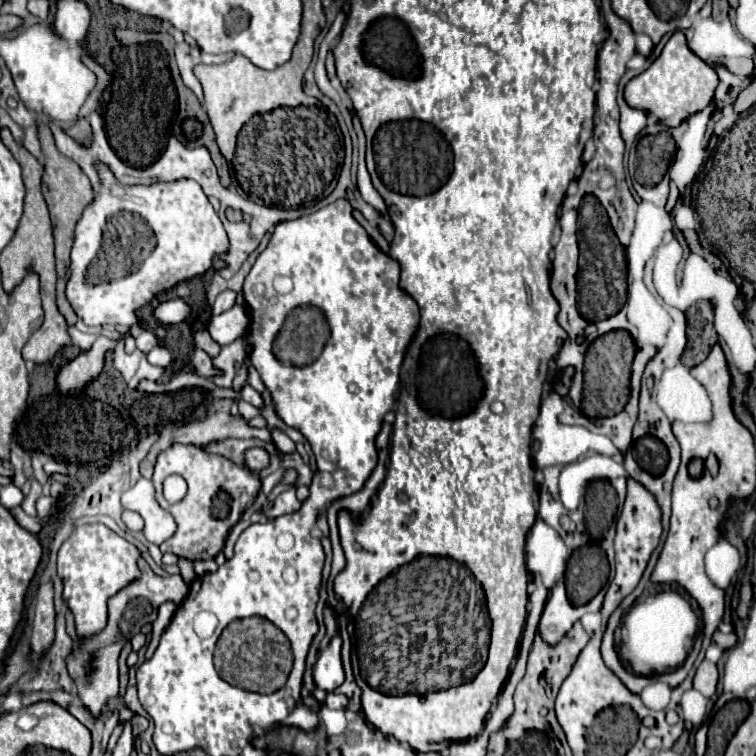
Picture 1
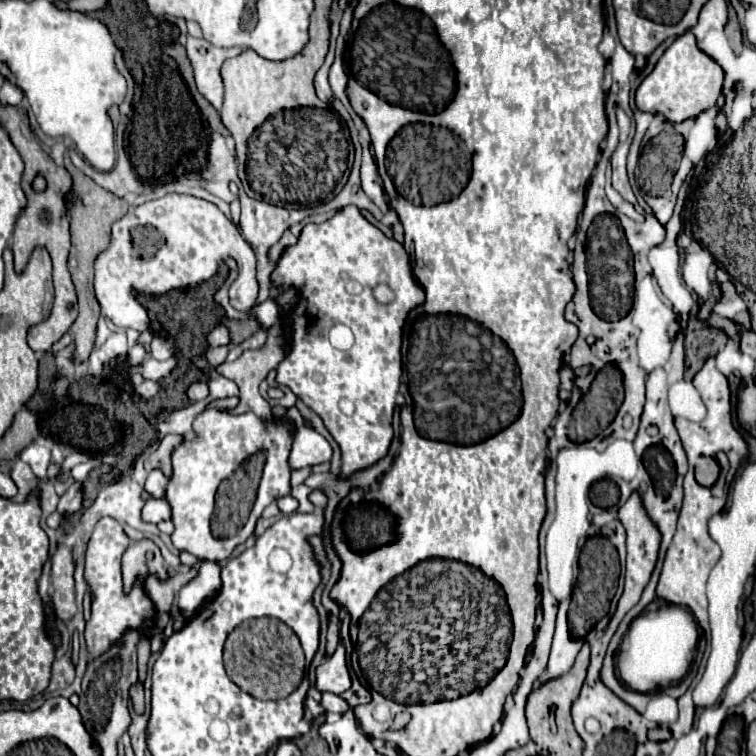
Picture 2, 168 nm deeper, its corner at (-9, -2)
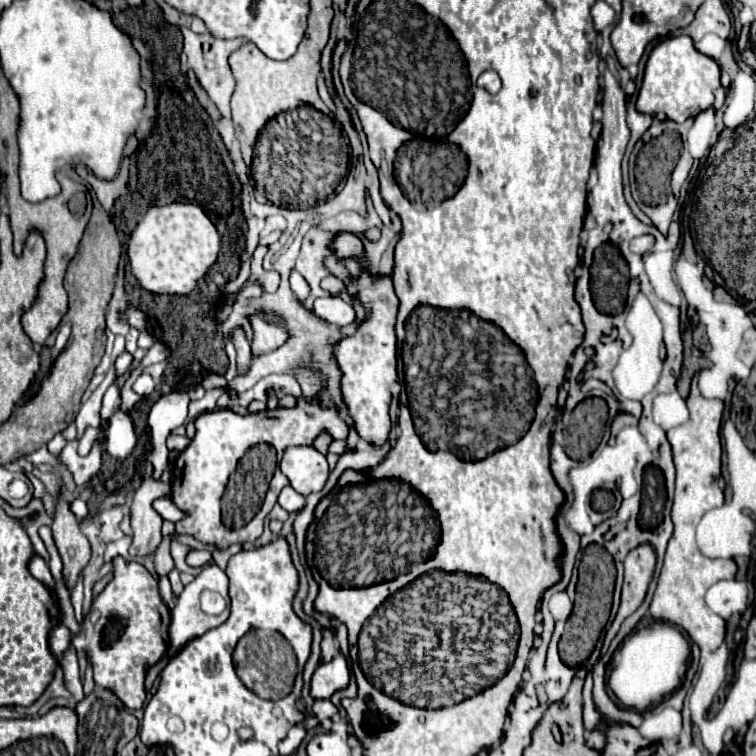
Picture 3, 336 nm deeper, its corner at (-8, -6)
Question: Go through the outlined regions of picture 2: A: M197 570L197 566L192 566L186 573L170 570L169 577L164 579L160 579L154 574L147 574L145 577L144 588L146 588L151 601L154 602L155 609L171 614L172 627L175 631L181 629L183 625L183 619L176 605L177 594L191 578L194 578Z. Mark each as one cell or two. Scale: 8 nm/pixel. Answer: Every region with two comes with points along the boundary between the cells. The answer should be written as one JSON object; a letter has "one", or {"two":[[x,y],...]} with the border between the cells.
{"A":"one"}

